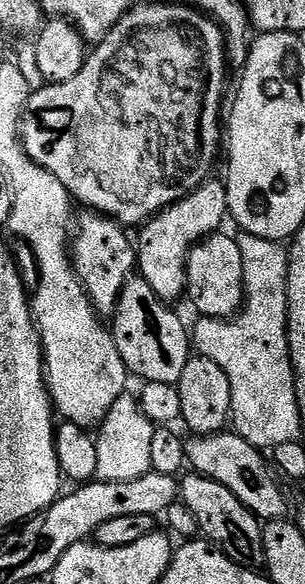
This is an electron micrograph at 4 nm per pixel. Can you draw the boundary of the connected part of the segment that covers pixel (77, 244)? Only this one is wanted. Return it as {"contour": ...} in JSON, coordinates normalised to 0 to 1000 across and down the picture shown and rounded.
{"contour":[[[282,360],[249,377],[249,396],[236,404],[236,443],[243,466],[262,476],[295,510],[298,526],[338,545],[370,543],[393,503],[416,479],[443,471],[452,435],[443,413],[410,389],[331,363]]]}

